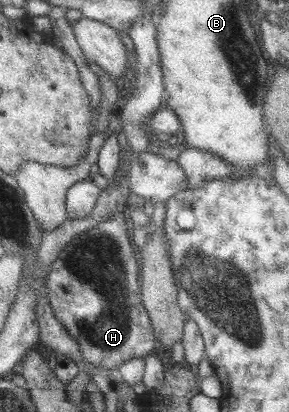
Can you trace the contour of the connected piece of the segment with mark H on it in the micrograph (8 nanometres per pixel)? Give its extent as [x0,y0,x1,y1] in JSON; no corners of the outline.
[47,212,157,370]

